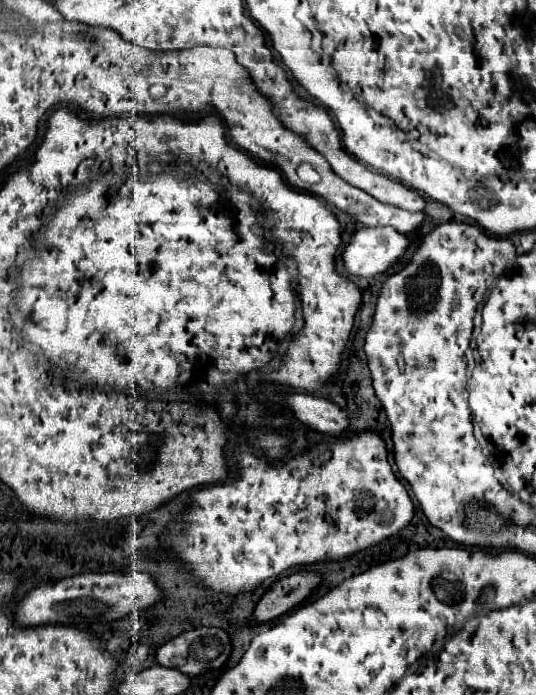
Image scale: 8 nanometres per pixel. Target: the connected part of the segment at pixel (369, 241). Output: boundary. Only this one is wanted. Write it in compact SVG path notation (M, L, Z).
M389 226L359 228L343 248L341 258L347 274L371 278L395 268L407 248L409 240Z

